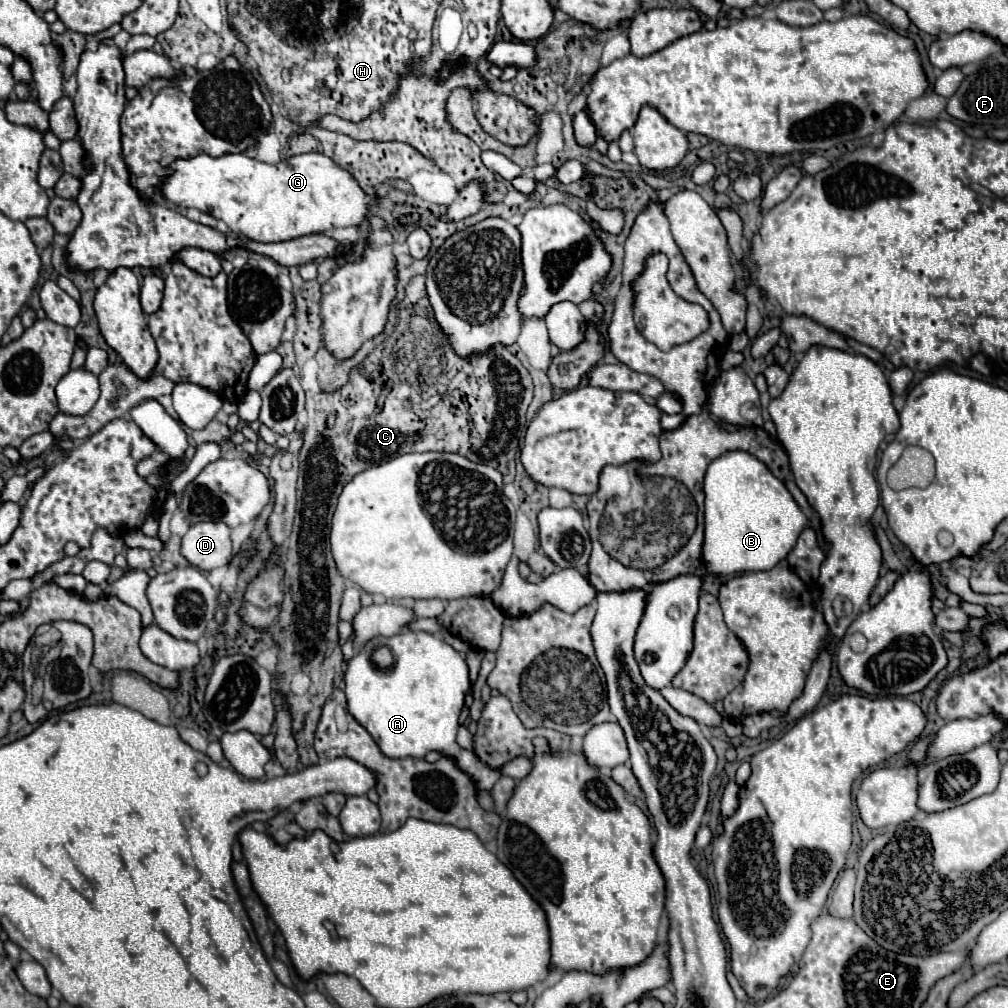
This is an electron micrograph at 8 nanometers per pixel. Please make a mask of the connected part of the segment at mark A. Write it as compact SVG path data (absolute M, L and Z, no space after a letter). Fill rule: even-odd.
M402 631L394 637L378 637L372 639L362 647L358 655L346 665L346 697L348 697L348 711L352 717L372 735L376 745L386 757L404 759L404 757L424 757L428 751L440 751L442 755L458 761L458 767L470 775L478 789L490 789L498 779L500 771L482 763L474 753L462 753L462 747L456 743L458 731L458 717L464 705L464 695L468 691L468 665L462 653L454 651L442 639L432 637L430 633L422 631ZM378 647L388 647L394 653L394 663L390 667L378 667L372 659Z

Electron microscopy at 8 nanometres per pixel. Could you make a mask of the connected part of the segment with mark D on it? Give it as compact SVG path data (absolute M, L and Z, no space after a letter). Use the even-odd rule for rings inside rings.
M218 521L192 525L182 537L182 555L202 571L226 565L232 557L230 527Z

